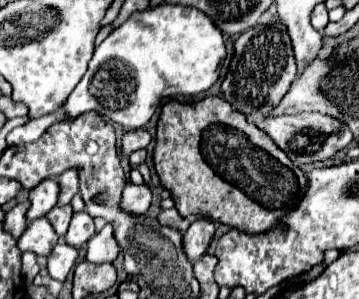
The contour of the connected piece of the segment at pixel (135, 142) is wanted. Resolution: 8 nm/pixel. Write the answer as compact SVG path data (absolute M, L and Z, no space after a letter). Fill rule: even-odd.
M142 128L142 130L130 130L130 132L126 132L126 134L122 136L120 156L122 156L124 160L128 160L132 152L136 152L136 150L140 150L140 148L148 148L150 140L152 140L152 138L150 138L150 134L148 134L144 128Z

